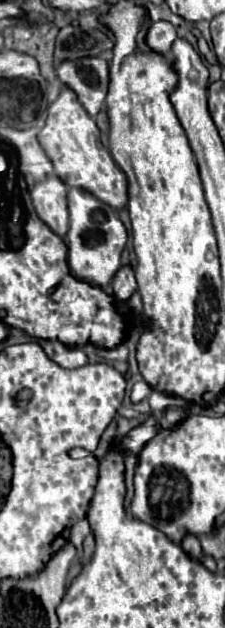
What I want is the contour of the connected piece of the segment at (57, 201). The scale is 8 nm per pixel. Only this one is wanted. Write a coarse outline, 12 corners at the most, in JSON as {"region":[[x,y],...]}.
{"region":[[47,175],[31,189],[53,233],[67,235],[67,185]]}

